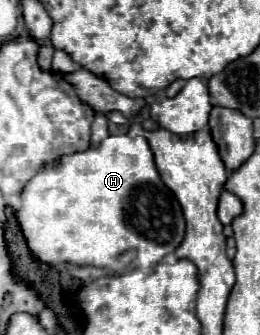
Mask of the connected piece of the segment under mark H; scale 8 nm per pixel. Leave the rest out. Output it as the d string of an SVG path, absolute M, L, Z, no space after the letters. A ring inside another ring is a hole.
M108 135L98 147L90 147L82 153L74 153L74 155L66 155L60 159L60 163L56 167L52 165L42 165L42 169L28 181L28 185L22 191L22 209L16 213L22 233L28 241L30 251L44 263L56 265L60 267L62 263L78 263L78 265L94 265L94 267L102 267L108 271L118 271L118 273L128 273L136 267L148 267L148 265L156 265L162 261L164 255L174 253L176 247L182 243L184 239L184 217L182 217L182 209L180 203L176 201L174 193L162 183L156 165L154 165L154 157L152 151L148 147L148 141L144 137L128 137L128 135Z

